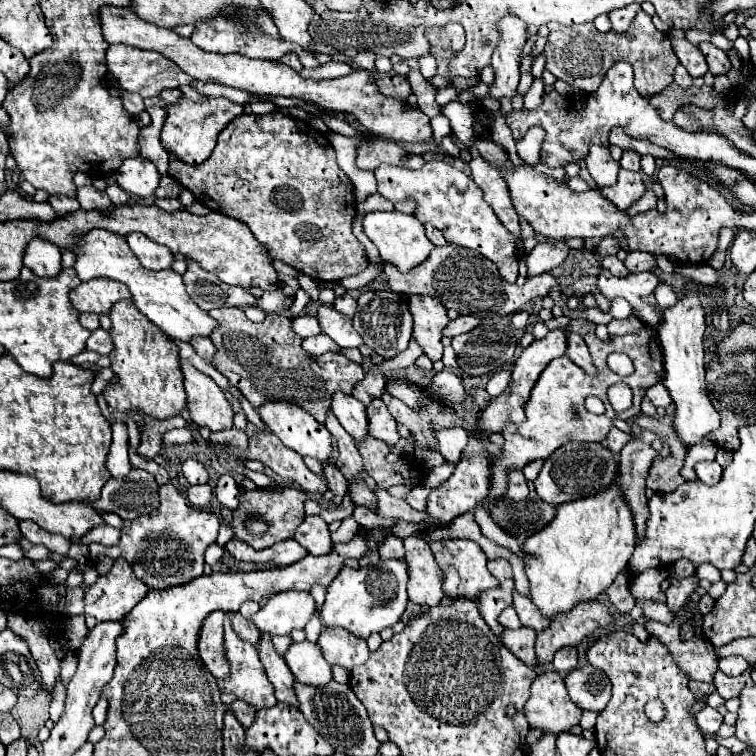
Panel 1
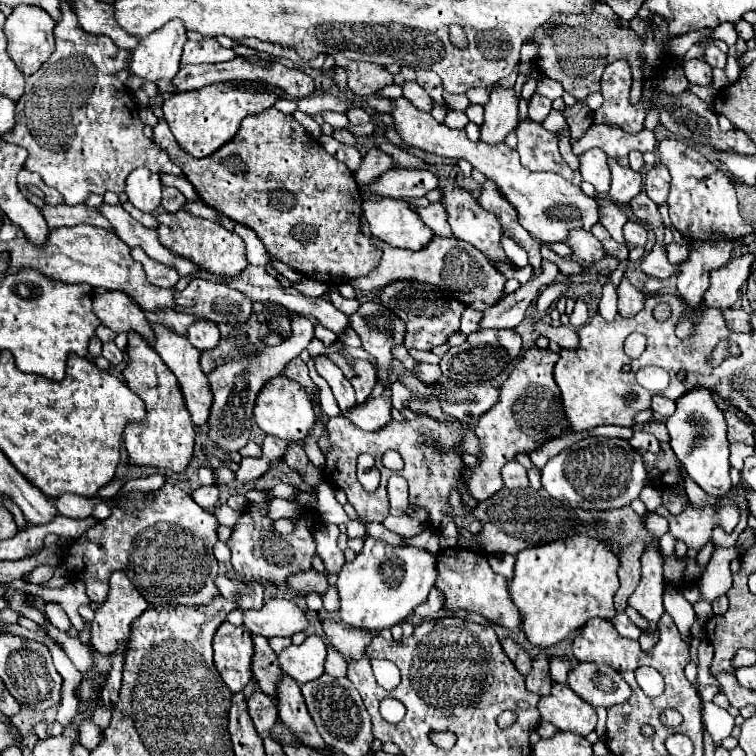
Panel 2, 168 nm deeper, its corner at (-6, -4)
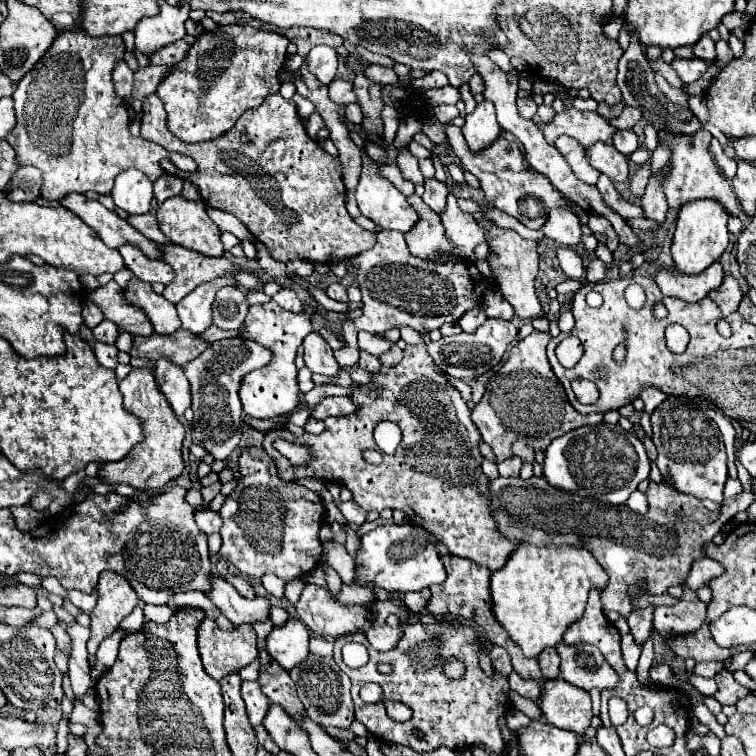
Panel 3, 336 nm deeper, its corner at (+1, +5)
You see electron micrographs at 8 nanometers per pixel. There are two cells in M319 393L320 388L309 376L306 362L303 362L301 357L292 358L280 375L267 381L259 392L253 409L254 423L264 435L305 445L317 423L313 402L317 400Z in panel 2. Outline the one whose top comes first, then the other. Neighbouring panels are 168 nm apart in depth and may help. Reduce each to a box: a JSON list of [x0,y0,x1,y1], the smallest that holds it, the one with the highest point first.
[[280,357,320,403],[253,375,317,445]]

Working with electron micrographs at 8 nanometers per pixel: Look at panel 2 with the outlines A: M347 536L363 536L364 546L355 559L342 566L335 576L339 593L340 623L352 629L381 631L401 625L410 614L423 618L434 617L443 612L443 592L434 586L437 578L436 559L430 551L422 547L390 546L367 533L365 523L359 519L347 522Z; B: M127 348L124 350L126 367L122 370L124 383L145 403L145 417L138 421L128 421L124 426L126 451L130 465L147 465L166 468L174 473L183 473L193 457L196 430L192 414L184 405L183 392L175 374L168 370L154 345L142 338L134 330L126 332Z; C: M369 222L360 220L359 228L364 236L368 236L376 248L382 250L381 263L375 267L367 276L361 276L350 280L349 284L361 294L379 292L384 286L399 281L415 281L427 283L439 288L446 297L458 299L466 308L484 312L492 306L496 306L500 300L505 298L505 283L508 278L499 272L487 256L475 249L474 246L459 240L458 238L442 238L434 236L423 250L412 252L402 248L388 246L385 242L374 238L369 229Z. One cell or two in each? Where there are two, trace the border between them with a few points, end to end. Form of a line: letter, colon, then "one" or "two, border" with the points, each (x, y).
A: two, border (433, 584), (426, 597), (414, 612)
B: one
C: one

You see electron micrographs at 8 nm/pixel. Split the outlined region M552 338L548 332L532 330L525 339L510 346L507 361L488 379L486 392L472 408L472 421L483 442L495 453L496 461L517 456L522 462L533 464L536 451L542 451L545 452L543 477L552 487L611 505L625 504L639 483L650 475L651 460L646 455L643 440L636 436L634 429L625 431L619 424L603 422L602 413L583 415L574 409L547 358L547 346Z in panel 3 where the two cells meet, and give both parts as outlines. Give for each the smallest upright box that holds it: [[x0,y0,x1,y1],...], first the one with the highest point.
[[471,330,603,464],[543,422,651,505]]

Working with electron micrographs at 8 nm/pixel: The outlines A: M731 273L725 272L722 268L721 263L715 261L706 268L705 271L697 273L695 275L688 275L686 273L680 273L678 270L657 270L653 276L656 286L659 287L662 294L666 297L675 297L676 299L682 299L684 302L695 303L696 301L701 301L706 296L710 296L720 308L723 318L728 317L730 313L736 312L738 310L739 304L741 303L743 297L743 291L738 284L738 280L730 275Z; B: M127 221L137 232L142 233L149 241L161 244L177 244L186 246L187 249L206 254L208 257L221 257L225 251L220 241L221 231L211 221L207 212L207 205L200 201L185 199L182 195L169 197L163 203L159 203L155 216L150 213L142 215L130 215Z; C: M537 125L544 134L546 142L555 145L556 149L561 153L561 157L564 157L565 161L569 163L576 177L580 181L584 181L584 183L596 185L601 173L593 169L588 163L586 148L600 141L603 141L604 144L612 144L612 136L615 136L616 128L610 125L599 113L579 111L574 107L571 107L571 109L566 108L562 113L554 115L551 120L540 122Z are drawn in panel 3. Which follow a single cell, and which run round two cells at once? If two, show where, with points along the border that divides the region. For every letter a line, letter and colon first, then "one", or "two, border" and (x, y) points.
A: two, border (725, 272), (721, 283), (709, 295)
B: two, border (155, 216), (157, 226), (173, 243)
C: two, border (552, 143), (560, 135), (567, 135), (575, 138), (585, 148)

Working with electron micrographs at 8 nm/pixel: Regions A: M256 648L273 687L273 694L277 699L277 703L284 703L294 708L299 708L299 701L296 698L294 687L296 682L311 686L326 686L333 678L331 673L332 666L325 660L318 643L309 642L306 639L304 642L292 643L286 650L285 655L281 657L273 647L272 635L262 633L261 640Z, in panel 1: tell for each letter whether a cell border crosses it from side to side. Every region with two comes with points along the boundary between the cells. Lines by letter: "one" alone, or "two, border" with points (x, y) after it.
A: two, border (282, 656), (285, 665), (296, 681)

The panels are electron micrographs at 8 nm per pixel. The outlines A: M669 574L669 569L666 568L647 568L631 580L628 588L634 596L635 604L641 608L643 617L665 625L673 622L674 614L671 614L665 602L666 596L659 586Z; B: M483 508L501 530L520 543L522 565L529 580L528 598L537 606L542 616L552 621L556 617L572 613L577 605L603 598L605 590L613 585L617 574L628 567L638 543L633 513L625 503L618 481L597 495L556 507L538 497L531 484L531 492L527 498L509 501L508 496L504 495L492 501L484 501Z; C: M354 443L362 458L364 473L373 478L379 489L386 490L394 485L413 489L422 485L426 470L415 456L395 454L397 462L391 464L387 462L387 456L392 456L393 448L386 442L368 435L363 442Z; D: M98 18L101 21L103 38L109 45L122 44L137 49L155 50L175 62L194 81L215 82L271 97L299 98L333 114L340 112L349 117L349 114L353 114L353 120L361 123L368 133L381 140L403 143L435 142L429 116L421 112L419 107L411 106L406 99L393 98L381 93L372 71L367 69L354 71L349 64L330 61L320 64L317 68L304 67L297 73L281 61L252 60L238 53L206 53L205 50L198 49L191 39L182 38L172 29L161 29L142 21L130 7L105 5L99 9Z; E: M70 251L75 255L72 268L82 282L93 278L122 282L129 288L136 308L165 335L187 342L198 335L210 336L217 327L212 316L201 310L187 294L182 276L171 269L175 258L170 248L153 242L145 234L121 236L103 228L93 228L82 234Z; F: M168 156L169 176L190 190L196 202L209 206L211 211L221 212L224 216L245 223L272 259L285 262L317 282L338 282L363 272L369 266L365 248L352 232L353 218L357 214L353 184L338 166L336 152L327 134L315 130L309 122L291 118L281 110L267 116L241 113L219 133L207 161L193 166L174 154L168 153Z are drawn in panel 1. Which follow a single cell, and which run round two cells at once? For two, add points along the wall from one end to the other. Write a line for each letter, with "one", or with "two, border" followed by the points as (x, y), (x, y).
A: two, border (635, 600), (637, 598), (653, 598), (664, 602)
B: two, border (556, 507), (553, 519), (520, 543)
C: one
D: two, border (298, 72), (302, 77), (316, 80), (353, 72)
E: two, border (126, 236), (126, 243), (137, 260), (146, 269), (170, 269)
F: one

